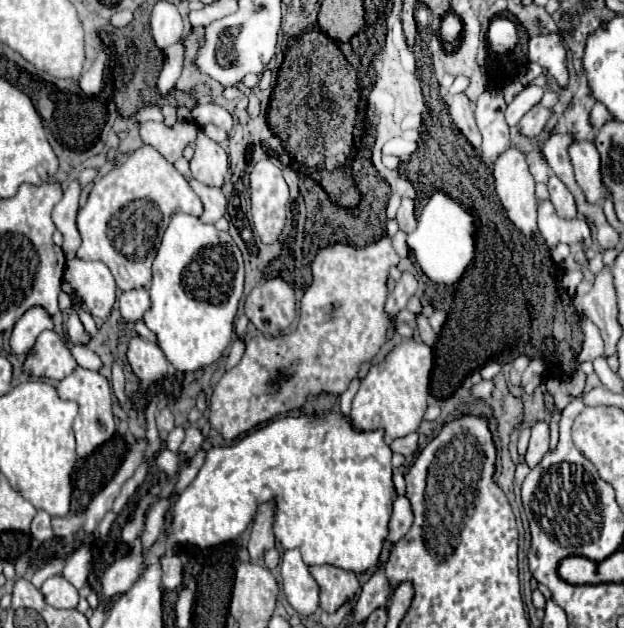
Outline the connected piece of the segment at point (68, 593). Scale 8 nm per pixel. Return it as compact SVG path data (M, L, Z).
M61 574L47 578L41 586L41 592L43 592L47 604L51 604L53 608L75 608L79 602L77 588L73 584L69 584Z

